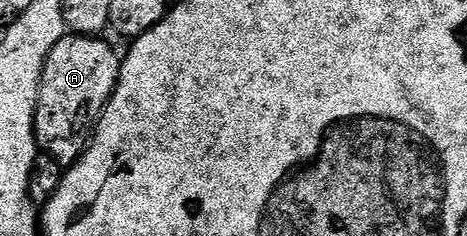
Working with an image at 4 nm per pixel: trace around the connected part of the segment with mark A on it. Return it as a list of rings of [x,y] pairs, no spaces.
[[[64,36],[49,52],[41,72],[41,84],[35,109],[35,140],[63,165],[69,168],[83,154],[85,139],[94,131],[96,122],[107,108],[107,101],[119,83],[120,55],[99,36]]]

